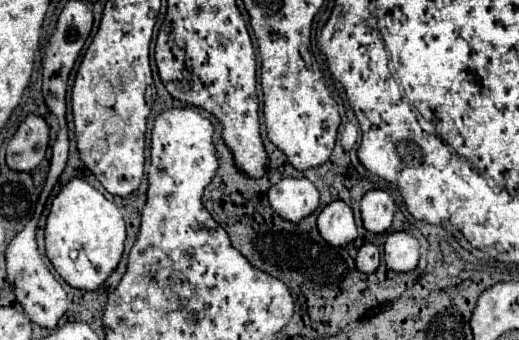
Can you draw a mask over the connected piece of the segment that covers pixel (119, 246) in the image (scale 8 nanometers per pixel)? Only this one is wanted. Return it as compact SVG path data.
M70 179L54 197L46 219L46 255L58 275L76 289L98 289L122 259L126 223L120 209L84 179Z

